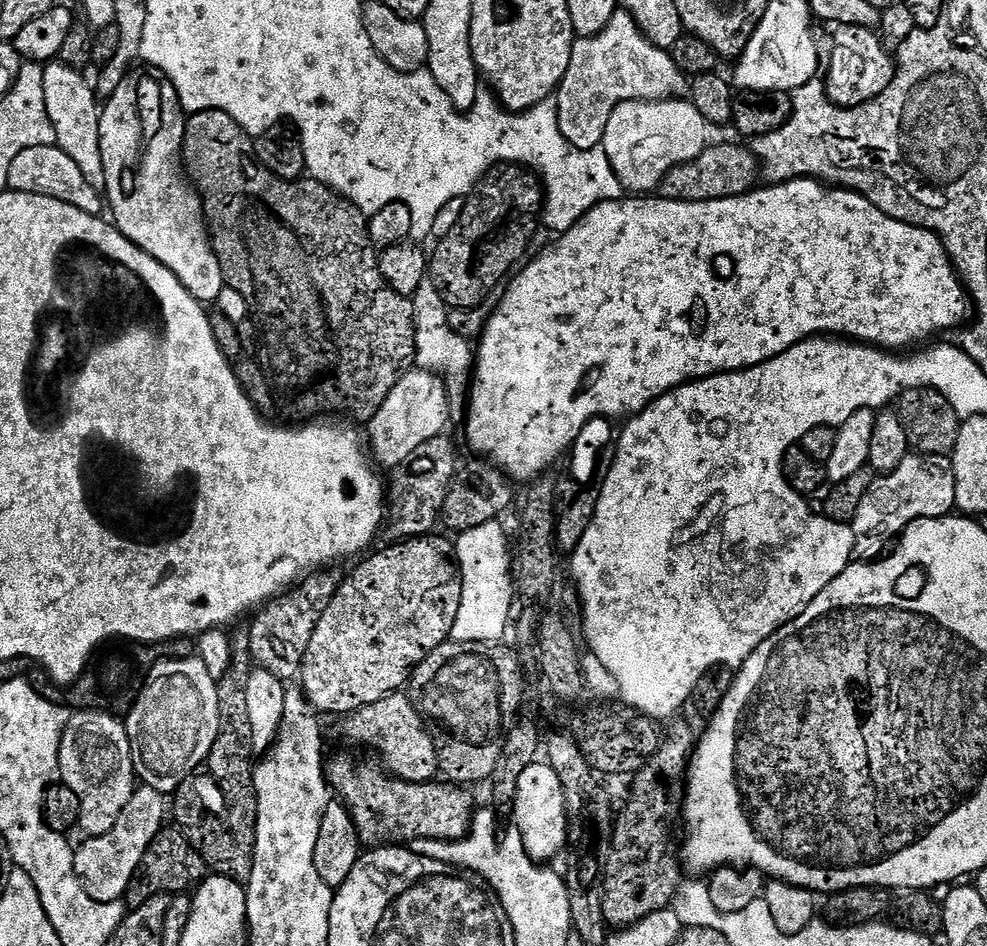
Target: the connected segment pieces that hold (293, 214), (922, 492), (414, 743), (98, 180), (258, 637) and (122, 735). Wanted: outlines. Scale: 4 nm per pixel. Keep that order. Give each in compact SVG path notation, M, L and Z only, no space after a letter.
M222 110L193 112L187 117L184 125L182 163L189 181L194 185L195 191L200 193L200 201L204 203L204 220L208 224L208 238L218 258L218 266L222 266L225 285L242 294L248 303L250 316L259 328L259 335L262 337L262 353L264 352L262 360L270 369L270 379L275 391L281 397L284 395L298 411L305 412L308 415L305 417L308 418L332 414L328 412L345 412L346 415L353 416L353 418L348 417L353 421L372 420L376 411L382 406L382 402L386 402L386 398L394 390L396 383L406 373L413 371L416 363L416 323L411 299L390 290L390 286L382 278L377 249L368 237L368 221L358 210L358 206L354 206L351 200L317 180L278 178L260 163L257 141L249 136L246 130L242 130L242 126L238 126L238 122L230 118L230 114Z
M910 454L897 466L894 471L881 475L870 486L866 498L858 505L858 514L850 521L856 535L855 555L868 558L876 552L888 539L899 537L908 524L922 518L949 515L956 508L956 487L954 486L954 466L951 459L946 456L921 456Z
M393 694L373 704L364 704L345 720L348 720L344 724L345 734L354 743L373 748L384 759L383 767L391 775L415 784L426 784L437 779L440 772L437 741L436 744L432 741L425 717L407 695Z
M59 62L44 64L42 90L46 94L46 114L54 126L56 147L62 149L78 166L78 170L90 182L90 186L103 190L106 186L106 170L102 166L102 138L100 137L101 101L91 79L84 77L79 68L71 68Z
M320 570L309 575L283 596L267 601L255 613L256 621L250 624L252 659L279 680L291 682L299 677L304 666L304 652L310 646L310 638L314 638L314 630L326 606L332 601L332 596L342 583L341 577L336 577L334 573L332 570Z
M80 710L69 715L68 728L60 739L60 770L59 779L67 788L74 790L80 803L79 831L84 831L85 837L104 835L113 830L118 816L130 801L132 793L138 787L136 767L132 761L132 747L128 737L127 727L120 724L115 715L110 712L94 712L91 710Z

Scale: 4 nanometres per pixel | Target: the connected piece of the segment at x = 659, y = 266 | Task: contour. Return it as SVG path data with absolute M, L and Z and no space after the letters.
M797 178L764 187L768 188L760 186L744 196L710 202L666 200L659 194L607 200L593 206L573 228L559 233L545 252L538 253L536 257L533 255L519 269L520 277L503 289L504 297L493 310L475 349L466 425L468 444L480 455L477 457L487 458L513 481L532 482L547 473L544 471L579 438L580 431L595 416L631 418L681 384L717 376L719 372L741 372L744 368L753 368L814 336L831 334L885 350L908 350L921 342L931 341L936 338L931 336L939 332L959 329L964 324L968 308L970 310L970 297L952 267L944 241L936 233L890 218L882 214L869 197L839 186L825 186L815 178Z

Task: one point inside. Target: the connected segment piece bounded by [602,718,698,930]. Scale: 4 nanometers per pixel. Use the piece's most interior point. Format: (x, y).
(642, 868)

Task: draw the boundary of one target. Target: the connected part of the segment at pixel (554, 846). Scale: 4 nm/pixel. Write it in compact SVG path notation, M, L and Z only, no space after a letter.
M535 762L518 782L515 831L520 833L524 849L537 862L548 862L564 848L568 840L568 804L564 801L566 787L547 762Z

